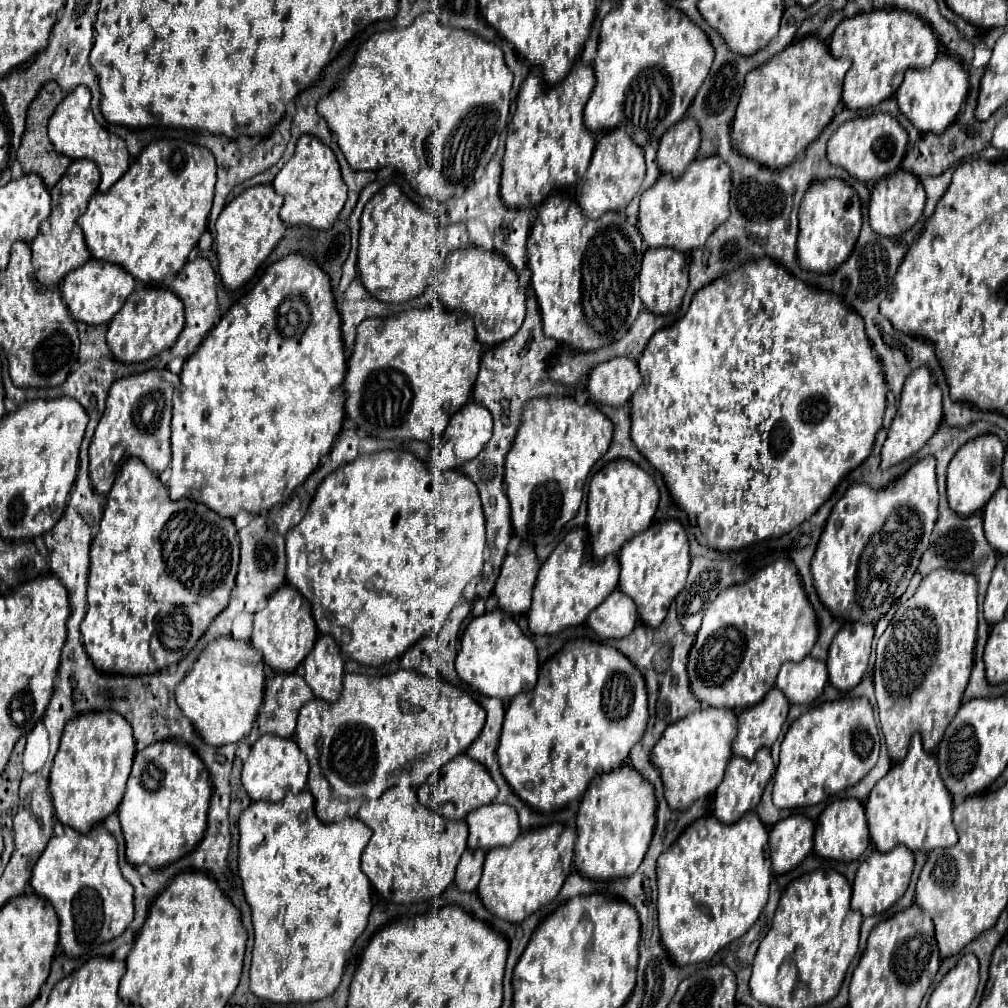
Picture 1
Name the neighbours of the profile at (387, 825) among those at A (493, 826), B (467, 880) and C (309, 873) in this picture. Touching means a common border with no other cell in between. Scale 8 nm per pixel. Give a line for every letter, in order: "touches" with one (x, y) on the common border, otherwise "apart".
A: touches (468, 832)
B: touches (457, 865)
C: touches (363, 850)

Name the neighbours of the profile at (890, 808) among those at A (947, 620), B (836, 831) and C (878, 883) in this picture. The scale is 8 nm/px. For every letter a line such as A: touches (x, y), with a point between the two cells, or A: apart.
A: touches (910, 743)
B: touches (867, 822)
C: touches (894, 847)

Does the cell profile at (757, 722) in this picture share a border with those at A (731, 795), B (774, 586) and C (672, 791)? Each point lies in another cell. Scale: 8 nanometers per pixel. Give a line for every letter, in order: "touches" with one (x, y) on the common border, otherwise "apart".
A: touches (753, 756)
B: touches (756, 703)
C: touches (736, 733)

